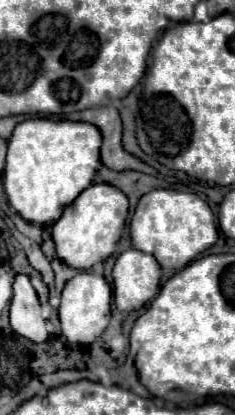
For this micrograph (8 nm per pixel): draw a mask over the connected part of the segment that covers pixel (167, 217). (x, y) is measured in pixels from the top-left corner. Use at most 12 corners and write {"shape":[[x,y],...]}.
{"shape":[[151,190],[131,240],[161,268],[183,270],[219,238],[193,192]]}

